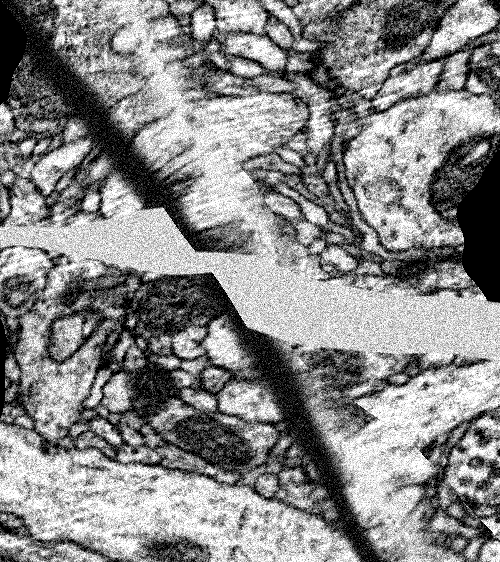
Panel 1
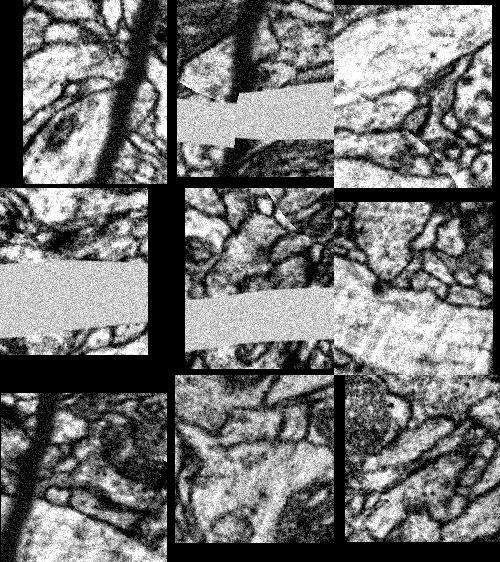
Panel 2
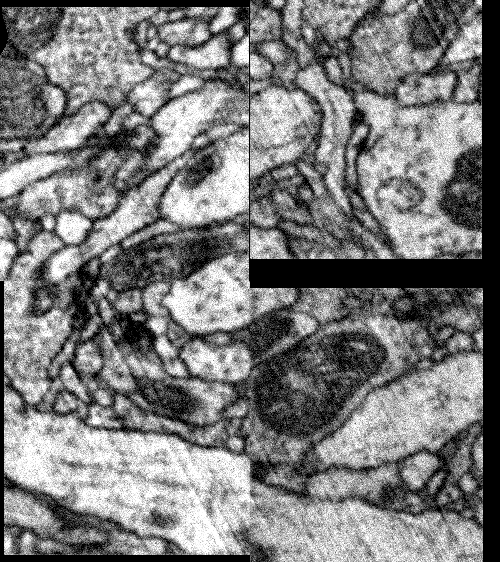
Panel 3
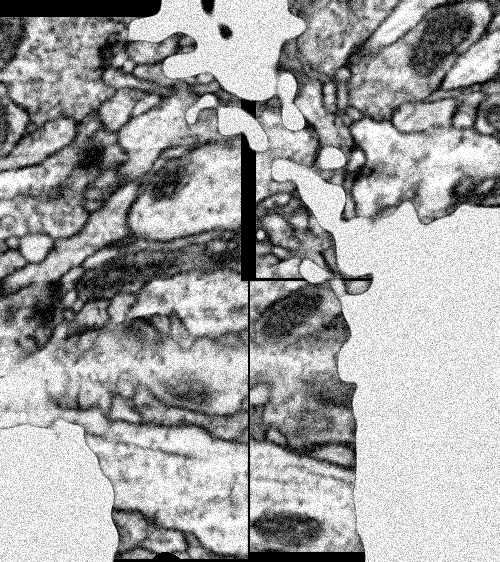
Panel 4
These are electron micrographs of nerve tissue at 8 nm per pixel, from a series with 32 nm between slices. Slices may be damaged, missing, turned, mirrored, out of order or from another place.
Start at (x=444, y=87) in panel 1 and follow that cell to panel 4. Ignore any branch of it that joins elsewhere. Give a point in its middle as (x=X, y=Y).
(x=466, y=114)

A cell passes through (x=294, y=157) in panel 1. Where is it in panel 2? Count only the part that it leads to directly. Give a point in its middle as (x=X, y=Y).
(x=145, y=146)

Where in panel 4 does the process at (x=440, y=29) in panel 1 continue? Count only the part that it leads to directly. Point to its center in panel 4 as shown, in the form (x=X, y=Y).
(x=481, y=64)

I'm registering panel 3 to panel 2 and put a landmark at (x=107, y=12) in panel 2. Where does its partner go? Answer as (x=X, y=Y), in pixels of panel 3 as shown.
(x=237, y=58)

